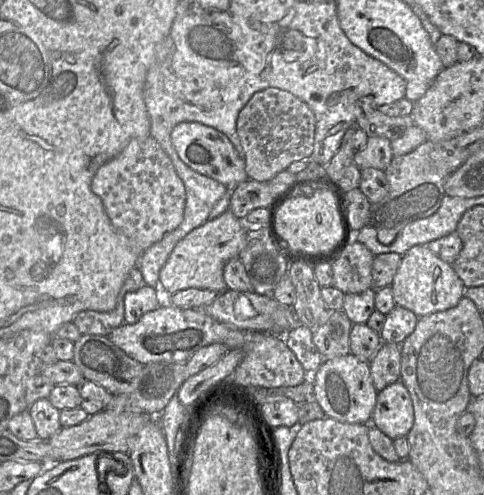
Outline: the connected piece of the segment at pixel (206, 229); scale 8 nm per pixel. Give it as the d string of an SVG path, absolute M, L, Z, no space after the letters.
M229 209L215 219L208 220L177 243L160 270L159 281L171 295L188 288L209 289L218 294L225 292L228 287L223 277L224 265L230 259L238 258L240 252L246 246L247 227L243 220L238 219Z

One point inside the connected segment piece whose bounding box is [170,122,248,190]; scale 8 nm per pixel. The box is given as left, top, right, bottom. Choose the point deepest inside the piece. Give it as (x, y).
(204, 149)

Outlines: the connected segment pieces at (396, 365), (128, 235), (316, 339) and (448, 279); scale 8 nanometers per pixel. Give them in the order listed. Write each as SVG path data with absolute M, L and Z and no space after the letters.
M383 342L369 361L373 385L377 392L400 380L400 344Z
M151 136L134 138L95 173L91 190L101 198L113 226L140 256L165 234L176 229L184 217L186 191L165 151Z
M342 310L333 311L328 321L313 330L313 342L324 358L350 353L350 331L353 323Z
M416 245L403 256L392 282L394 301L418 317L455 307L464 297L465 285L452 265L443 261L426 245Z

